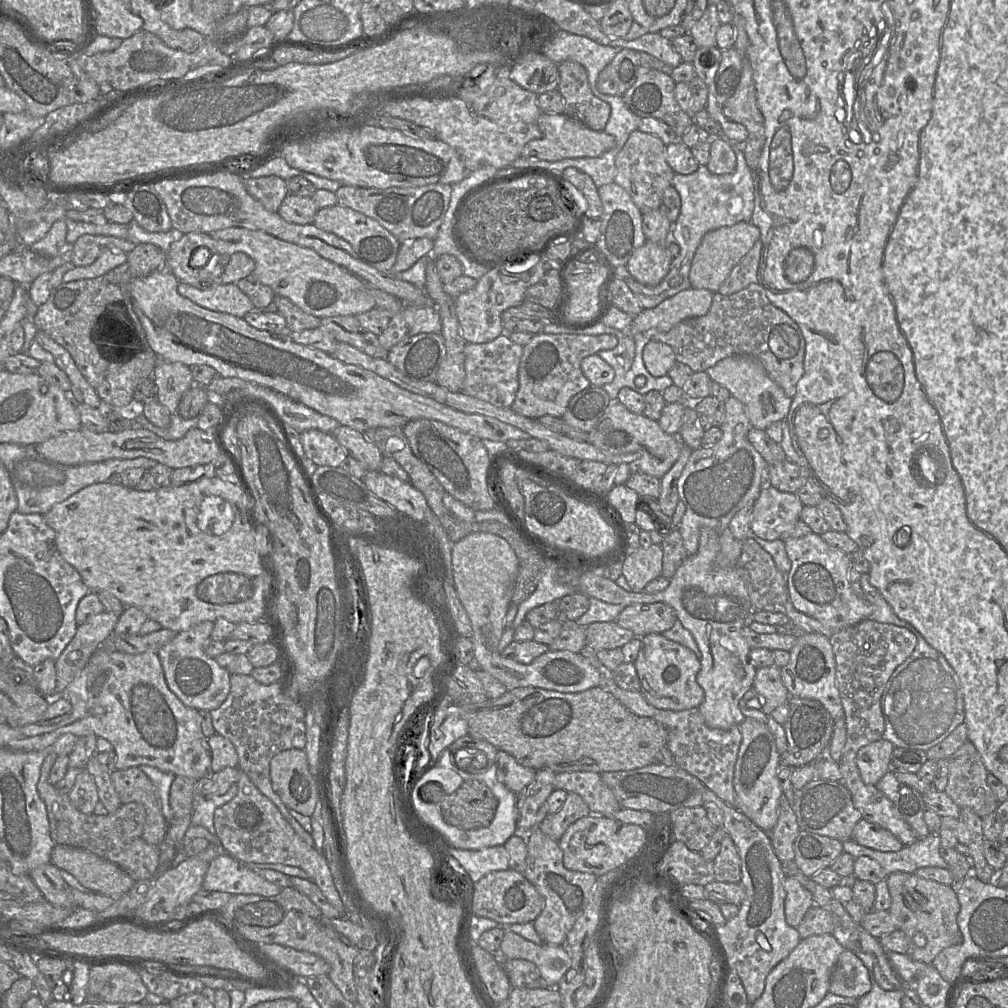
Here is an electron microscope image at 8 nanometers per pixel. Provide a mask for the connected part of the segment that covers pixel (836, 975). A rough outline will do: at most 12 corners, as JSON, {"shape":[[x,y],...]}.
{"shape":[[845,949],[829,992],[858,999],[871,987],[867,968]]}

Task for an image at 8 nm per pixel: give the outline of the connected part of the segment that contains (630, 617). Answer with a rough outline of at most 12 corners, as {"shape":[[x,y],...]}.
{"shape":[[662,602],[625,607],[616,623],[635,637],[662,634],[677,620]]}

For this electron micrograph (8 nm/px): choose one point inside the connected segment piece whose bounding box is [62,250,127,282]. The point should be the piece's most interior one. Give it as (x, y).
(108, 259)

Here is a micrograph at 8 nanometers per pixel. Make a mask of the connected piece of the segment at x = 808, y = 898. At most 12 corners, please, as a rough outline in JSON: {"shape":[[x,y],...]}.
{"shape":[[797,879],[784,882],[787,924],[798,928],[814,905]]}

